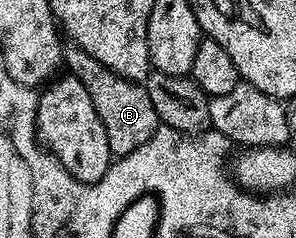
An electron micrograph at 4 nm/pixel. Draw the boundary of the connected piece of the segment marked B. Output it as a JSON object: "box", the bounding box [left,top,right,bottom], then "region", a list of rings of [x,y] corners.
{"box":[64,46,160,157],"region":[[[77,46],[65,49],[64,68],[69,75],[84,82],[84,90],[88,90],[88,98],[92,98],[92,106],[96,106],[96,114],[100,114],[100,122],[104,122],[104,134],[108,134],[111,157],[127,156],[132,150],[144,146],[144,142],[148,142],[148,138],[152,138],[152,134],[160,127],[158,115],[155,108],[152,107],[152,98],[148,98],[145,87],[141,83],[126,80],[120,74],[108,70],[108,66],[96,62],[96,58],[92,58],[92,54],[88,54]]]}

